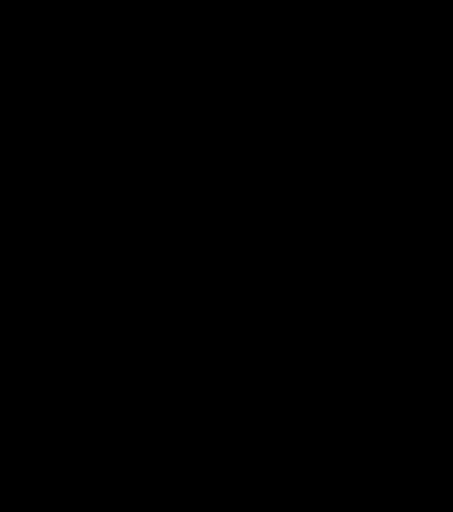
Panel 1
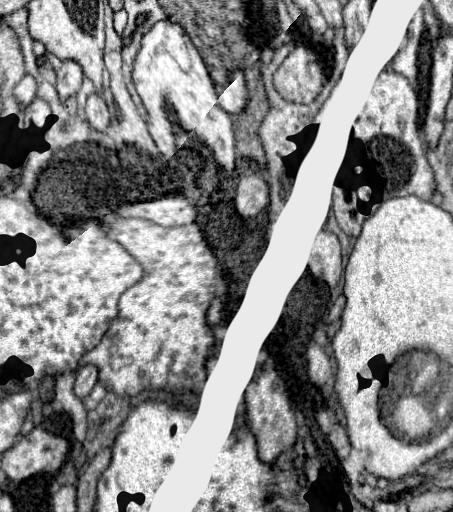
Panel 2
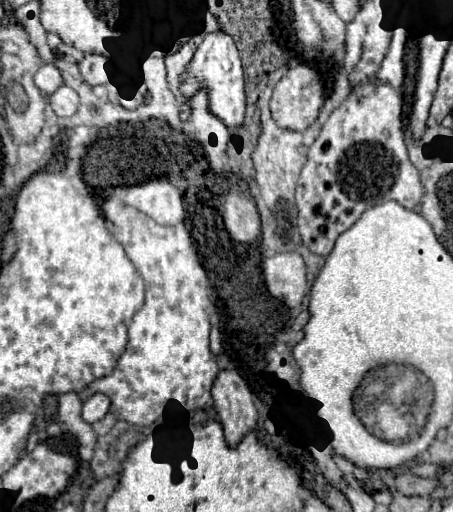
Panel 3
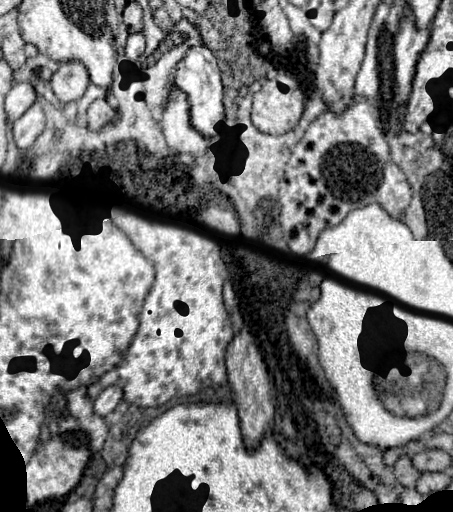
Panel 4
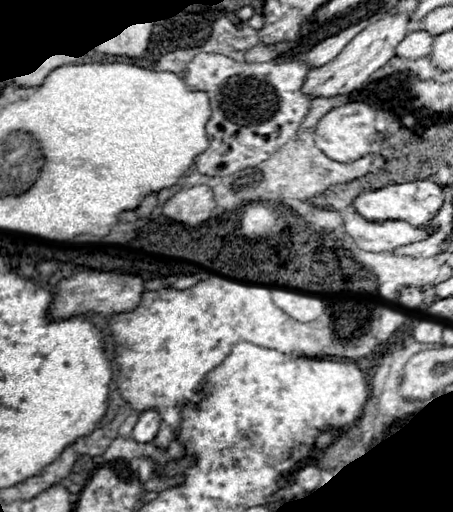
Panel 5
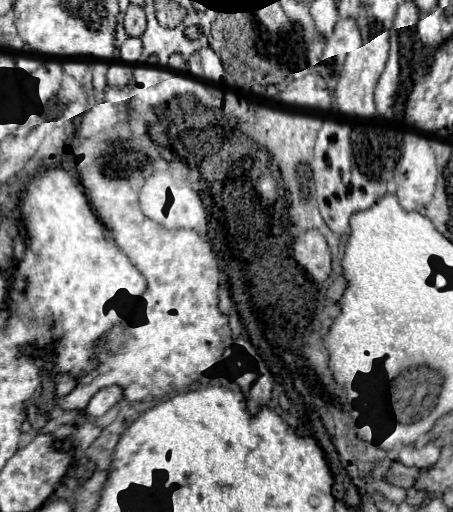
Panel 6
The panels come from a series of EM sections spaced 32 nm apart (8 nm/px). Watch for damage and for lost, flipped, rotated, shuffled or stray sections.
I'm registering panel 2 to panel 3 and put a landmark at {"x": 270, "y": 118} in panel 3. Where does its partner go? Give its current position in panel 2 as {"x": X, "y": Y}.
{"x": 275, "y": 91}

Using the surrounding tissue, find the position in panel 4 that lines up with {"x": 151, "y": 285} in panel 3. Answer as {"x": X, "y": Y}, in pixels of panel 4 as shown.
{"x": 162, "y": 267}

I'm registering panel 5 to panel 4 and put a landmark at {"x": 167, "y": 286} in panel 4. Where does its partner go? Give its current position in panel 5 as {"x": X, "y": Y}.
{"x": 219, "y": 336}

